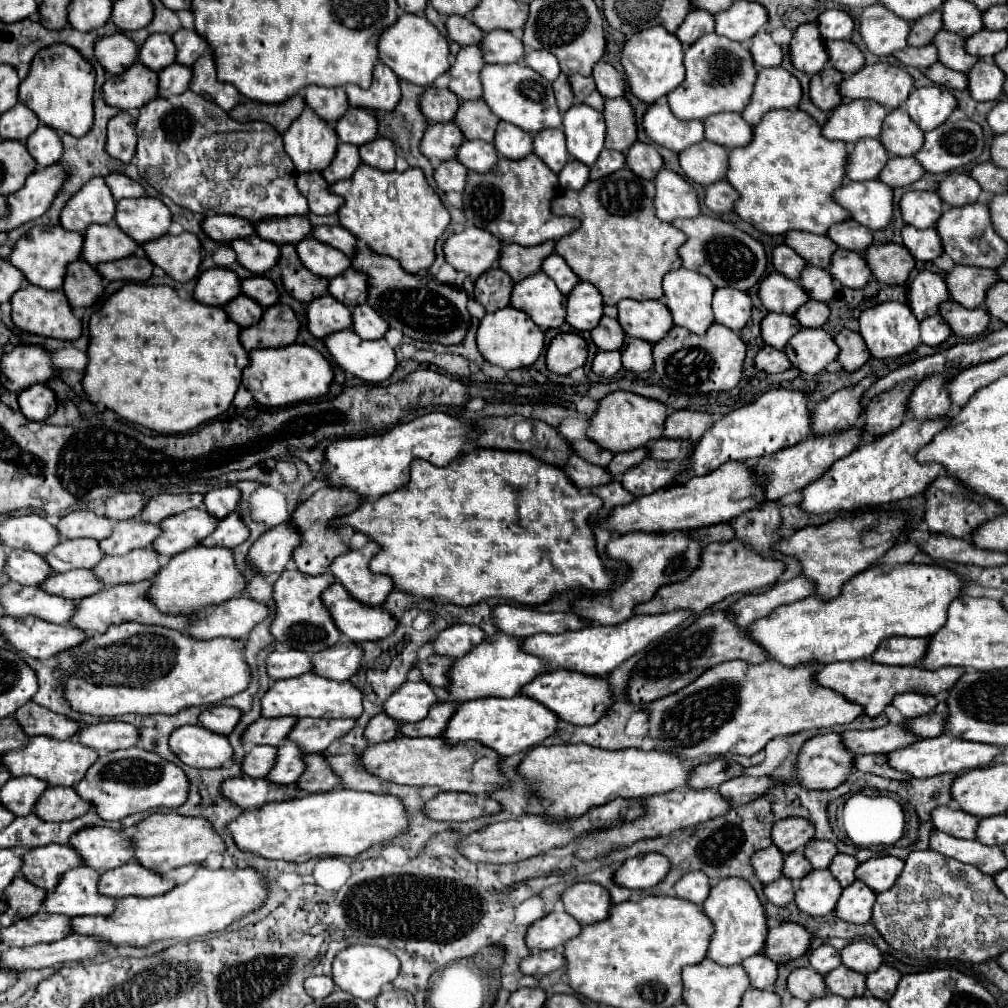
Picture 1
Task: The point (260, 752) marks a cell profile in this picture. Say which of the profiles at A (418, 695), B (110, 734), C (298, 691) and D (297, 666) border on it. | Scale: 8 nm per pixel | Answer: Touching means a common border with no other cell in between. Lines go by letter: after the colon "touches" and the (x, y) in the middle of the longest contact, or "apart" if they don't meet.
A: apart
B: apart
C: apart
D: apart

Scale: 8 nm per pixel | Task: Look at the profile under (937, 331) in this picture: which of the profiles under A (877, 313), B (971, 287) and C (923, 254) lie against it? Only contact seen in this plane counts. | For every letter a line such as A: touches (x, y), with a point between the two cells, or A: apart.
A: touches (918, 333)
B: apart
C: apart

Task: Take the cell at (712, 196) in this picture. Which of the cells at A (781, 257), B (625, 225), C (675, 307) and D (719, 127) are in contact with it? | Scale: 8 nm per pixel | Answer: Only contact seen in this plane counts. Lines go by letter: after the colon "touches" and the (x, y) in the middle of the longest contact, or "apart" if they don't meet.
A: apart
B: apart
C: apart
D: apart

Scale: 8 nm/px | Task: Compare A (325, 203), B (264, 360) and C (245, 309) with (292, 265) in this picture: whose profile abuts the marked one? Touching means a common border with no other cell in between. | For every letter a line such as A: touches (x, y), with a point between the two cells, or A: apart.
A: apart
B: apart
C: apart

